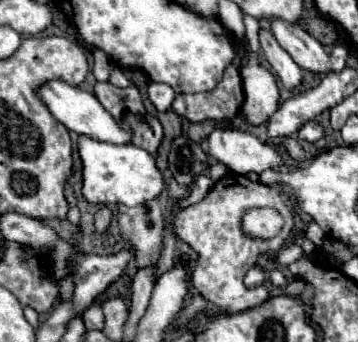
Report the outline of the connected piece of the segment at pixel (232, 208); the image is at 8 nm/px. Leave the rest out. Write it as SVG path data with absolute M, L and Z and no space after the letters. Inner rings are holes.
M226 174L222 180L214 184L208 196L194 206L188 206L178 212L178 238L190 244L192 250L198 252L198 264L192 272L192 284L196 290L210 302L214 302L222 312L236 314L248 308L260 306L268 298L268 290L258 286L248 290L244 286L244 274L256 264L258 256L266 252L278 252L282 242L290 238L294 228L294 212L292 206L286 206L286 200L274 186L266 186L262 182L252 182L242 174ZM252 208L274 208L284 214L284 228L270 240L246 236L242 230L242 216Z

